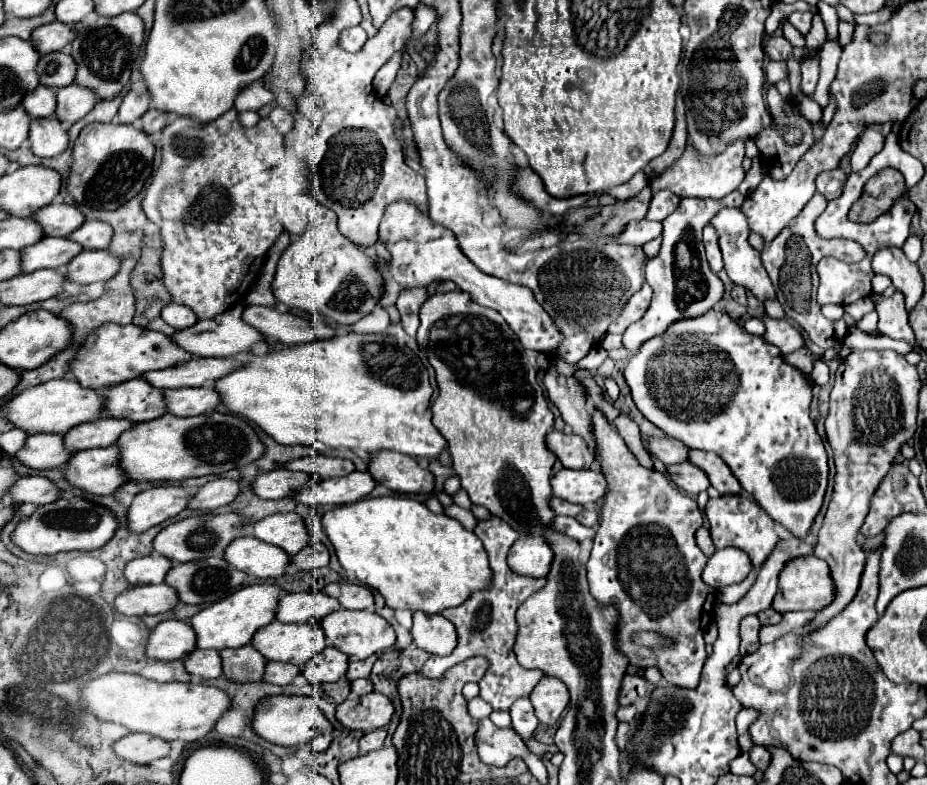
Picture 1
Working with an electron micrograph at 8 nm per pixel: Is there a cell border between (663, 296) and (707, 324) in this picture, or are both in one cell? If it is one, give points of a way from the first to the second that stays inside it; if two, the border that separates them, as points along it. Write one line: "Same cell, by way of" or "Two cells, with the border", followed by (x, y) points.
Two cells, with the border (641, 347), (644, 346), (644, 343), (649, 342), (650, 339), (664, 335), (674, 323), (684, 319), (701, 317), (706, 311), (711, 310)

